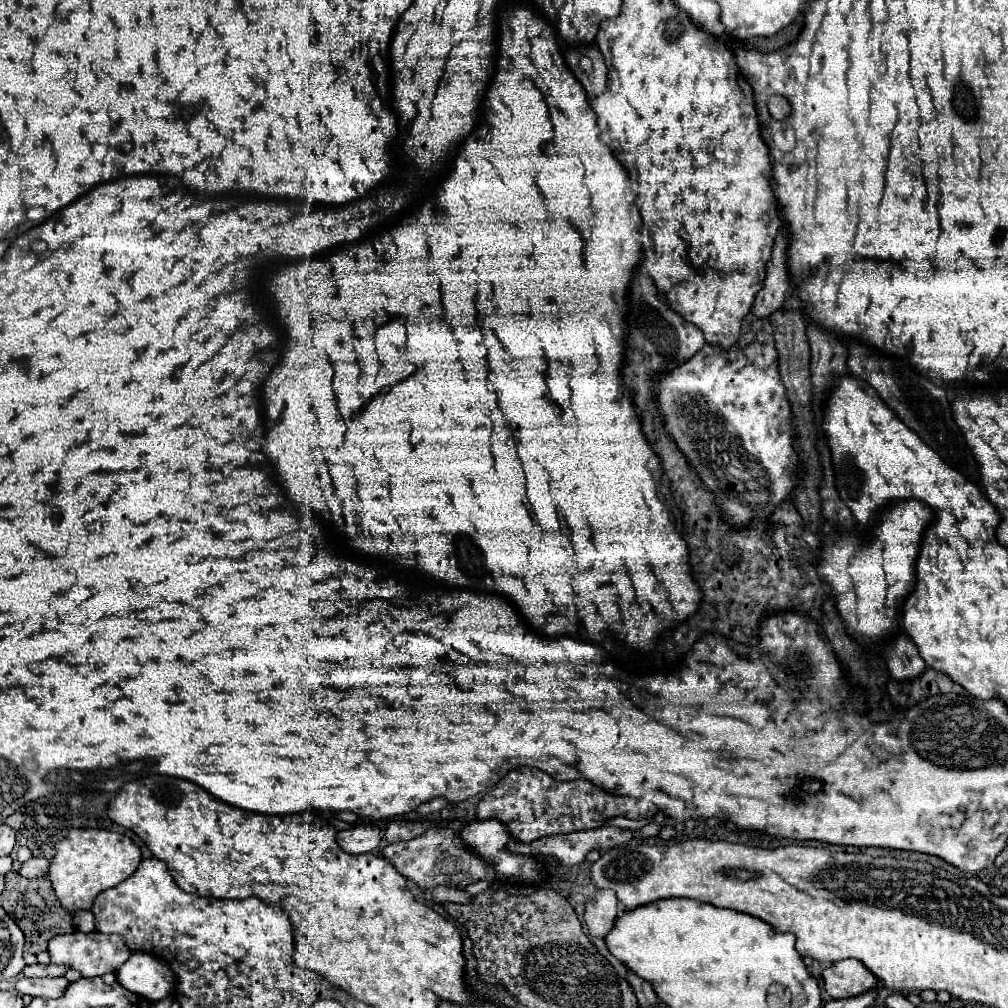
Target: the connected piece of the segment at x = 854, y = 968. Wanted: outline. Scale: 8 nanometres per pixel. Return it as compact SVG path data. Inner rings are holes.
M845 959L833 963L829 969L823 971L823 981L825 981L825 991L833 999L855 997L879 985L877 977L857 959Z

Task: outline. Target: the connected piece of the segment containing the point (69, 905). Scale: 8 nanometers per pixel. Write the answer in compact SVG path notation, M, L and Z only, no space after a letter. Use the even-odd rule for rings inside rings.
M71 829L65 839L57 843L55 857L49 865L49 879L61 905L75 913L79 909L91 909L95 897L125 881L141 863L141 849L127 835L103 829Z

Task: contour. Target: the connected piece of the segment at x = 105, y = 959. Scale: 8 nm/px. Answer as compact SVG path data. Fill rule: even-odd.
M75 931L75 933L69 933L69 935L57 935L57 937L51 939L47 951L51 955L51 963L77 969L83 977L101 977L105 973L113 973L131 955L131 951L127 949L127 945L123 943L123 939L119 935L111 937L111 935L103 935L99 931L93 931L93 933ZM93 937L97 937L97 939L93 939Z

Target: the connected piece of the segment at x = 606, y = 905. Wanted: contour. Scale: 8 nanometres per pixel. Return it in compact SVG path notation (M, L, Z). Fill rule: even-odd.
M597 891L585 905L585 923L591 937L605 939L619 915L619 901L613 891Z

